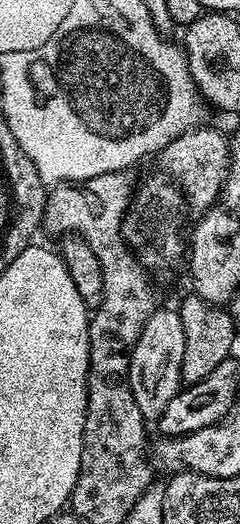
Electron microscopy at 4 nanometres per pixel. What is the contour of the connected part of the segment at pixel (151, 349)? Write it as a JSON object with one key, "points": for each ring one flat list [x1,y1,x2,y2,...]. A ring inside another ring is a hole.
{"points":[[157,307,151,318,142,326,142,334,138,334,138,342,131,345,128,357,128,377,130,390,134,390,134,402,138,402,138,410,142,410,145,421,159,421,162,410,170,398,174,398,184,384,182,378,182,354,186,351,186,334,182,334,182,318,175,307]]}

